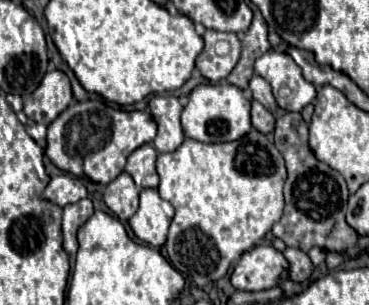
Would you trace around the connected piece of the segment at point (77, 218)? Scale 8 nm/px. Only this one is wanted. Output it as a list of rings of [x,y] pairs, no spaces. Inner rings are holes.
[[[83,198],[81,202],[63,208],[63,248],[69,252],[69,256],[77,254],[77,230],[91,214],[93,204],[89,198]]]

